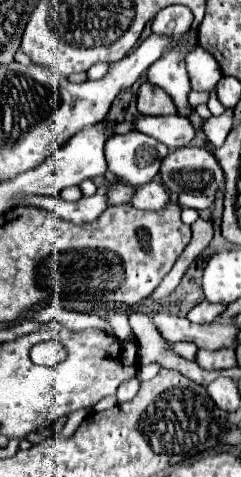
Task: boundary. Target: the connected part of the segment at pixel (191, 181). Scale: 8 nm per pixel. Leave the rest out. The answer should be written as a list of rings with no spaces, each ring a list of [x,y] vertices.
[[[186,146],[172,150],[162,160],[162,182],[170,192],[182,194],[216,194],[224,186],[224,172],[206,148]]]

